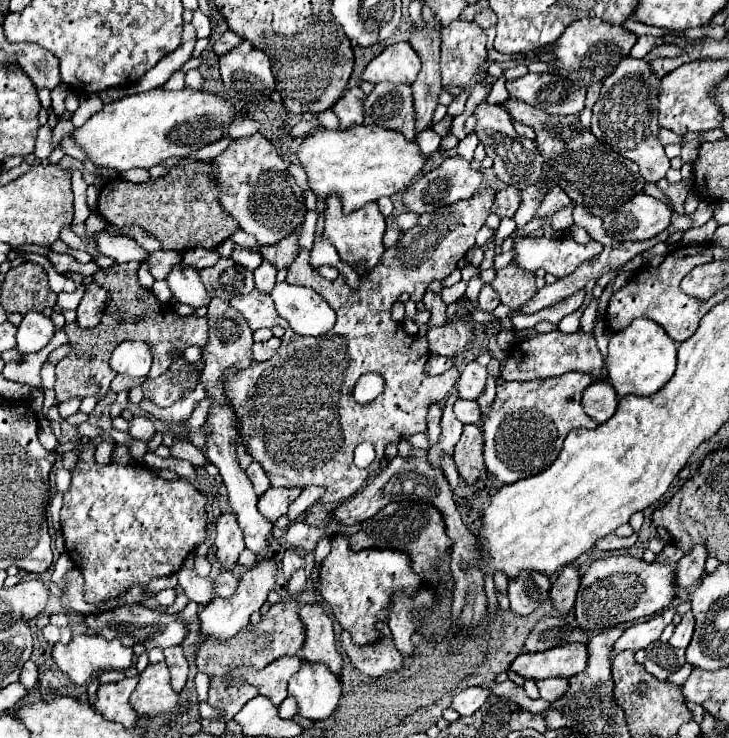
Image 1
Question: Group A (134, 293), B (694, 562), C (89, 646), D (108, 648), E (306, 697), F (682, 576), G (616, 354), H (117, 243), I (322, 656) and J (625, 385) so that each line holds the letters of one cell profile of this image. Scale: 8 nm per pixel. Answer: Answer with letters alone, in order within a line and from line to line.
A
B F
C D
E
G J
H
I

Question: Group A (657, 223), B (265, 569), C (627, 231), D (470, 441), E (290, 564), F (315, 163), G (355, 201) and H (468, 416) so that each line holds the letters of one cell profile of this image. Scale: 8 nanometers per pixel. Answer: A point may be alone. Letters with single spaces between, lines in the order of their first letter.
A C
B
D
E
F G
H

